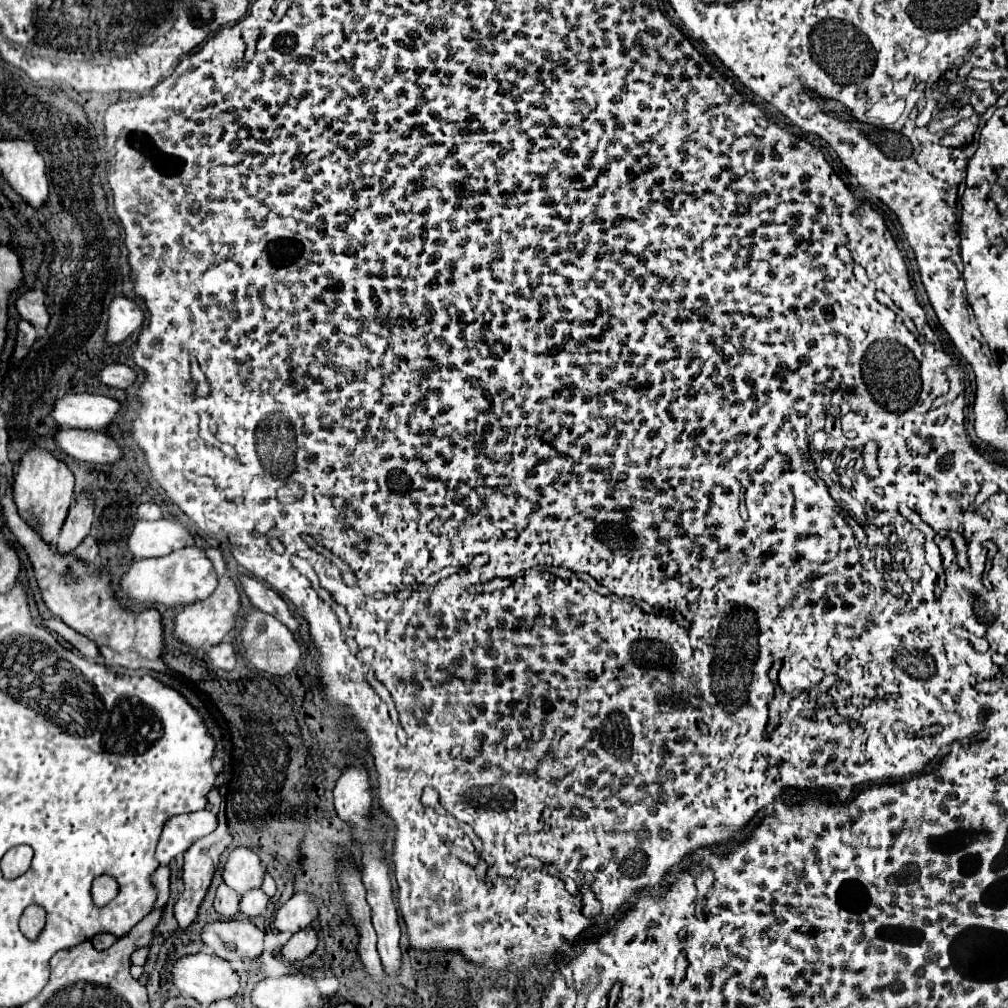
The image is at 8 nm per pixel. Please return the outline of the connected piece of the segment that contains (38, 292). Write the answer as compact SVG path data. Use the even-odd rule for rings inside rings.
M37 287L37 289L31 289L31 291L27 291L27 293L21 293L21 295L15 299L15 309L17 309L17 313L19 313L25 321L29 321L31 325L41 327L41 329L45 329L47 323L49 323L49 313L47 313L47 309L45 309L43 299L45 299L45 293L43 293L43 289L39 289L39 287Z

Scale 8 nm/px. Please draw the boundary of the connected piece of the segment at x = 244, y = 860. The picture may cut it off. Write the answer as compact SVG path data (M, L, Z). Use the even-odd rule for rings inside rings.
M237 847L229 853L223 869L223 881L233 891L243 895L249 889L261 887L261 879L263 879L263 867L259 863L259 857L251 849Z

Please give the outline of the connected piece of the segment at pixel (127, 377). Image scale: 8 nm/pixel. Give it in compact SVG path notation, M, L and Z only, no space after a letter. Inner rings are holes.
M109 363L109 365L103 365L103 369L95 373L95 379L107 387L127 389L135 379L135 371L123 363Z

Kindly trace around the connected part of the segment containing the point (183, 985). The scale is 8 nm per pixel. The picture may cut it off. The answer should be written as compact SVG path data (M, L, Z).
M207 953L183 955L173 961L173 983L181 995L209 1005L217 999L231 999L239 991L239 975L221 957Z

